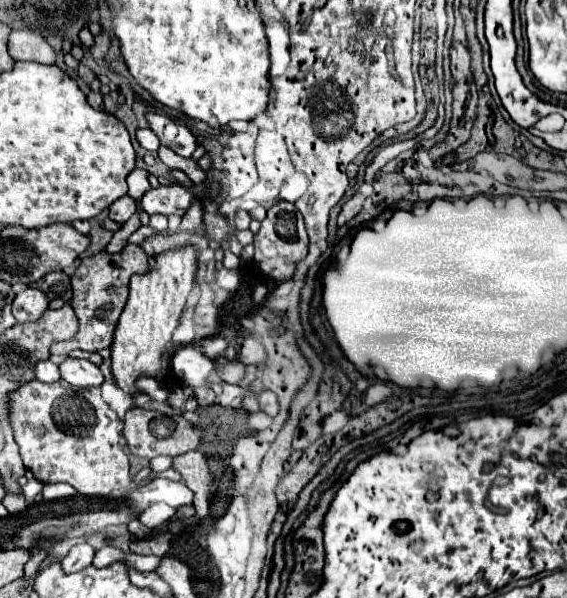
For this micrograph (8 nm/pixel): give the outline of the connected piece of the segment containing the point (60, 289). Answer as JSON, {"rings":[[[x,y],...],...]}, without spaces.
{"rings":[[[49,272],[31,286],[43,290],[43,294],[47,294],[49,300],[61,298],[67,302],[71,298],[71,284],[69,284],[69,276],[65,272]]]}

